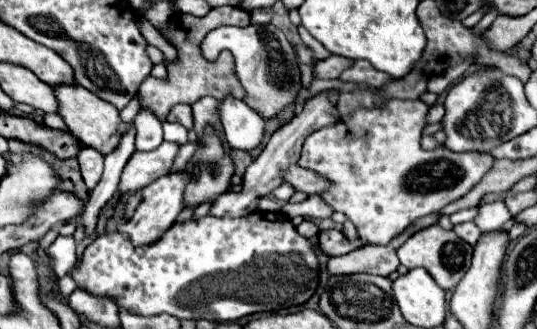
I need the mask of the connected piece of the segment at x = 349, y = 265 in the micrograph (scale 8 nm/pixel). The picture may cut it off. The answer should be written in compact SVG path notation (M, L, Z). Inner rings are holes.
M439 214L423 216L415 220L403 234L395 236L387 246L361 246L349 254L343 256L331 256L327 262L327 272L329 274L357 274L357 272L367 272L367 274L379 274L379 276L389 276L391 272L397 270L399 258L397 258L397 248L413 236L417 230L423 230L431 224L437 224Z

